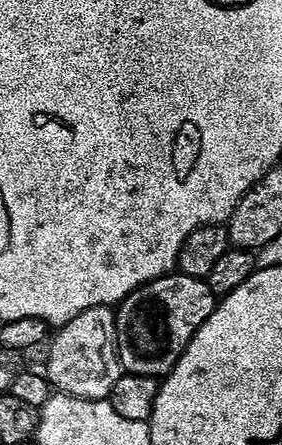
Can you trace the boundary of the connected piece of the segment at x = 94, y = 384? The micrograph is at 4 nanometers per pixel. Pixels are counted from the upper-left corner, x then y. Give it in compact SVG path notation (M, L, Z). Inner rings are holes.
M113 307L87 309L87 313L79 313L79 317L58 331L61 332L54 334L48 344L49 360L43 368L54 392L76 399L108 400L123 374L117 348L116 310Z

